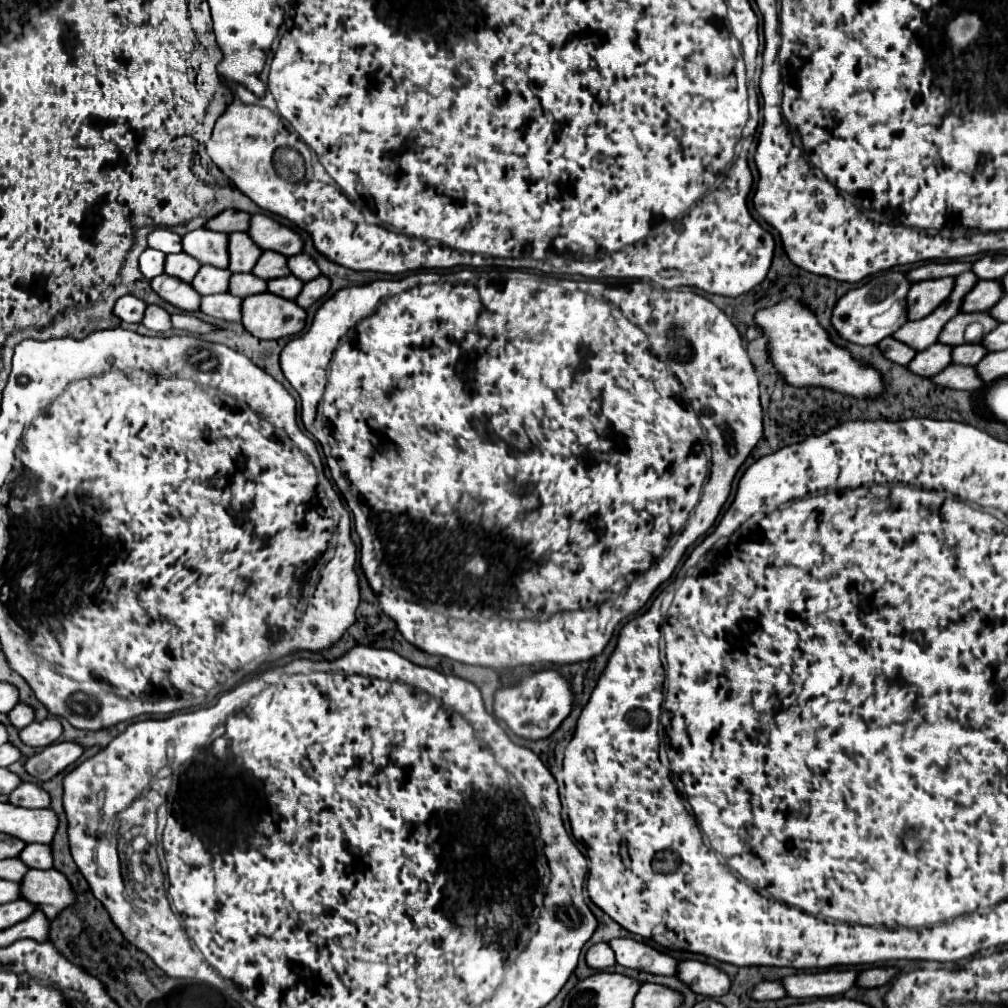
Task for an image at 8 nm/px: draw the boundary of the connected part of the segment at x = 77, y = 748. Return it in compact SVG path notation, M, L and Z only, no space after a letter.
M56 742L50 744L44 752L26 758L26 770L28 774L36 776L38 780L46 782L58 772L62 772L66 766L76 762L84 754L84 746L78 742Z

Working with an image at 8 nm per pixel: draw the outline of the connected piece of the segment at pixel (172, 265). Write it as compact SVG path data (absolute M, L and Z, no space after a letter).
M186 252L166 256L166 274L176 276L176 278L180 278L184 282L192 282L194 276L198 274L200 266L202 264L194 256L190 256Z

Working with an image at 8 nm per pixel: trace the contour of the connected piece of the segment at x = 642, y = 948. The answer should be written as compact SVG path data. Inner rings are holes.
M614 938L610 940L610 946L616 952L616 962L628 968L644 970L650 974L662 974L662 976L676 976L680 960L656 950L654 946L646 942L638 942L634 938Z

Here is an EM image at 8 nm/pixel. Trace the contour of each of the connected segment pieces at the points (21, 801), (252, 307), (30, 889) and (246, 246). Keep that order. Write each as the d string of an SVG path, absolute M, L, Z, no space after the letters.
M22 784L14 790L14 794L10 794L10 802L18 804L18 806L26 806L26 808L48 808L50 806L50 794L46 790L42 790L36 784Z
M272 292L252 294L242 302L242 324L260 340L284 338L304 328L306 310Z
M56 868L30 870L22 880L22 898L38 904L50 920L54 920L64 908L76 904L76 894L66 874Z
M246 232L230 234L228 252L230 252L230 266L228 268L232 272L252 272L254 264L262 256L262 248L258 248Z

